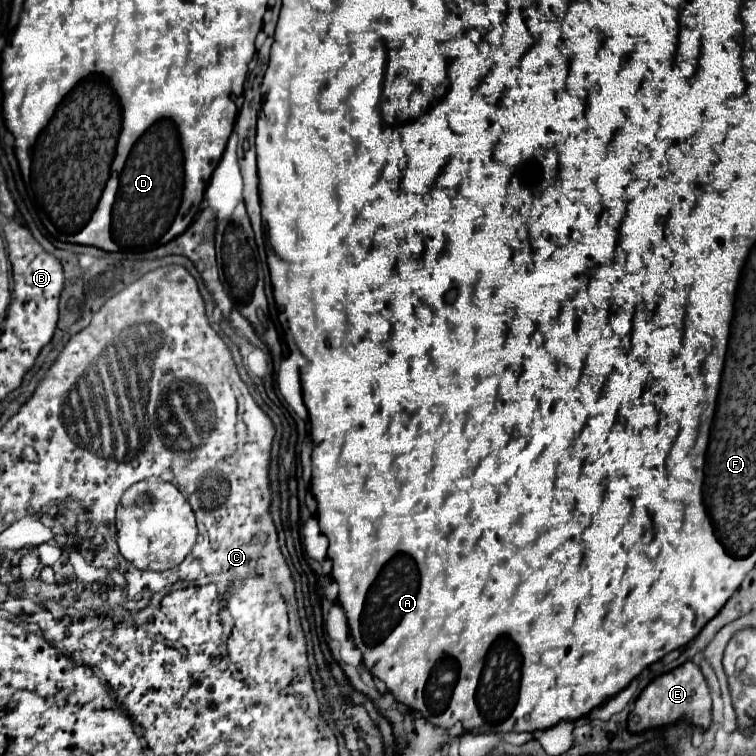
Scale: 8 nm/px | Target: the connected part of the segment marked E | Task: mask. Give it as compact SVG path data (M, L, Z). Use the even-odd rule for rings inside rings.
M686 661L684 665L672 669L670 673L658 675L654 681L650 681L644 687L644 691L634 703L634 709L628 715L628 729L632 733L640 733L650 727L674 723L676 719L682 719L682 717L706 729L710 725L710 709L712 709L712 701L710 701L708 685L702 671L694 661ZM658 711L664 711L664 713L658 713Z

